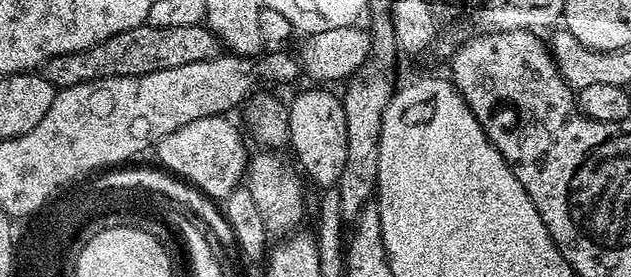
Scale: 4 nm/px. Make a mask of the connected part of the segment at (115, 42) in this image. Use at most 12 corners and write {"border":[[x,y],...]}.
{"border":[[204,24],[119,32],[48,58],[57,90],[138,78],[222,53]]}

